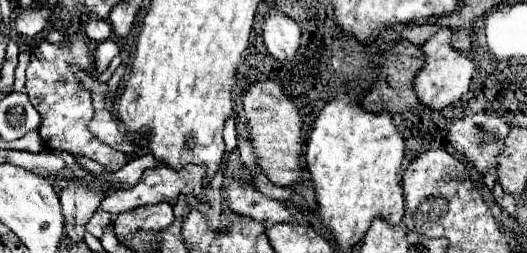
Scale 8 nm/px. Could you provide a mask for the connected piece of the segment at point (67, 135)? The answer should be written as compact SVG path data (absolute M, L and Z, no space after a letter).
M69 39L63 43L43 41L31 51L31 63L27 67L27 95L41 113L41 141L51 149L67 151L73 157L87 157L111 167L111 171L117 171L127 163L127 155L107 147L89 131L89 123L93 119L93 99L91 93L79 83L71 67L95 73L95 43L91 39Z

